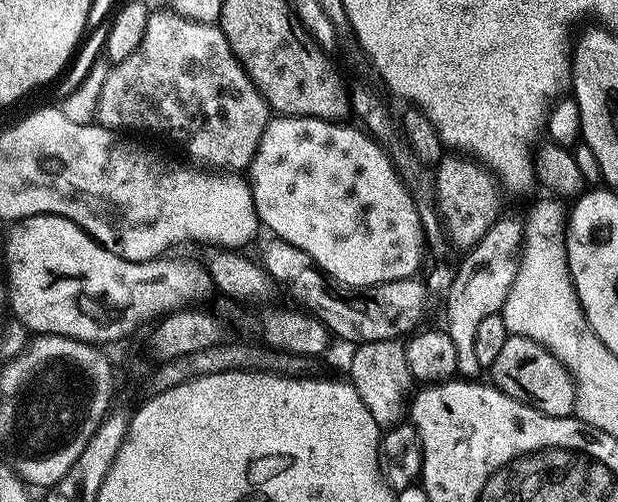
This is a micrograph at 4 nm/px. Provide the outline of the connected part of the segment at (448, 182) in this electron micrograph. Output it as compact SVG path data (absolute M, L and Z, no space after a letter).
M445 154L435 166L440 219L448 239L462 250L469 250L487 234L502 215L502 185L484 163L465 154Z

